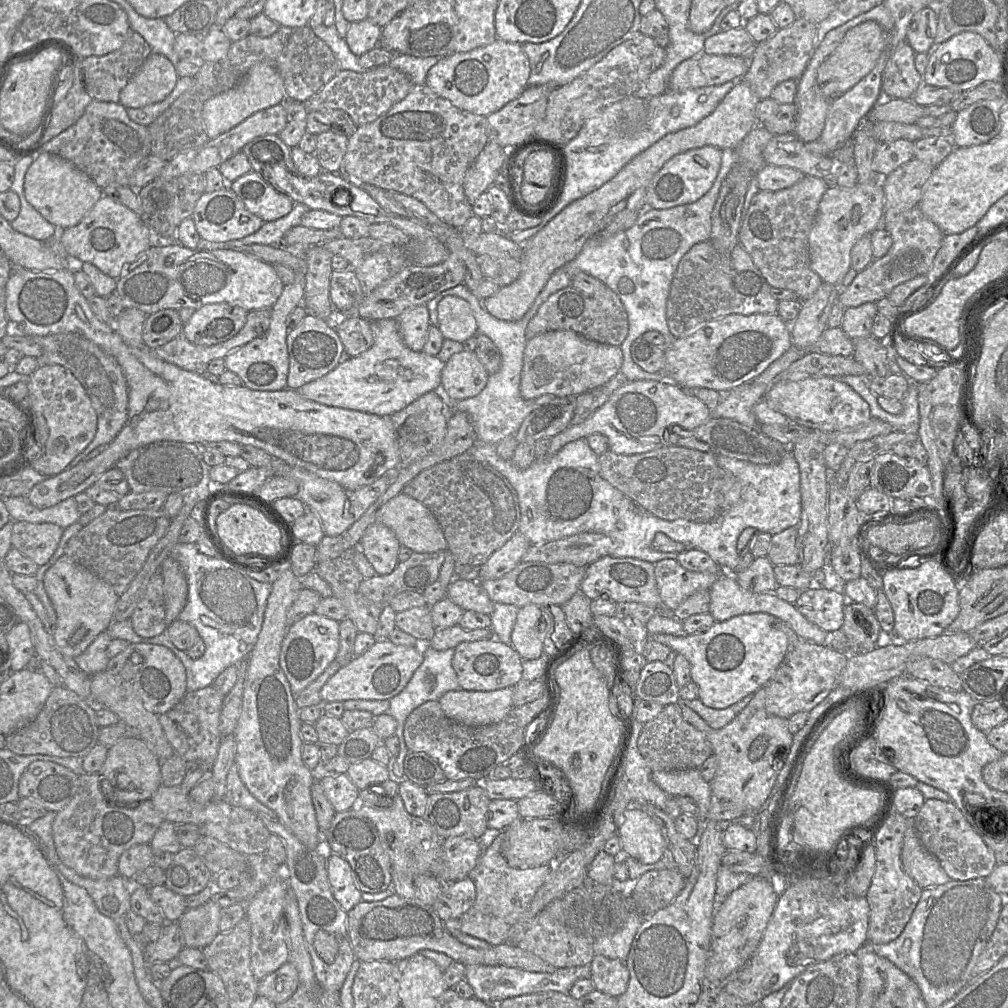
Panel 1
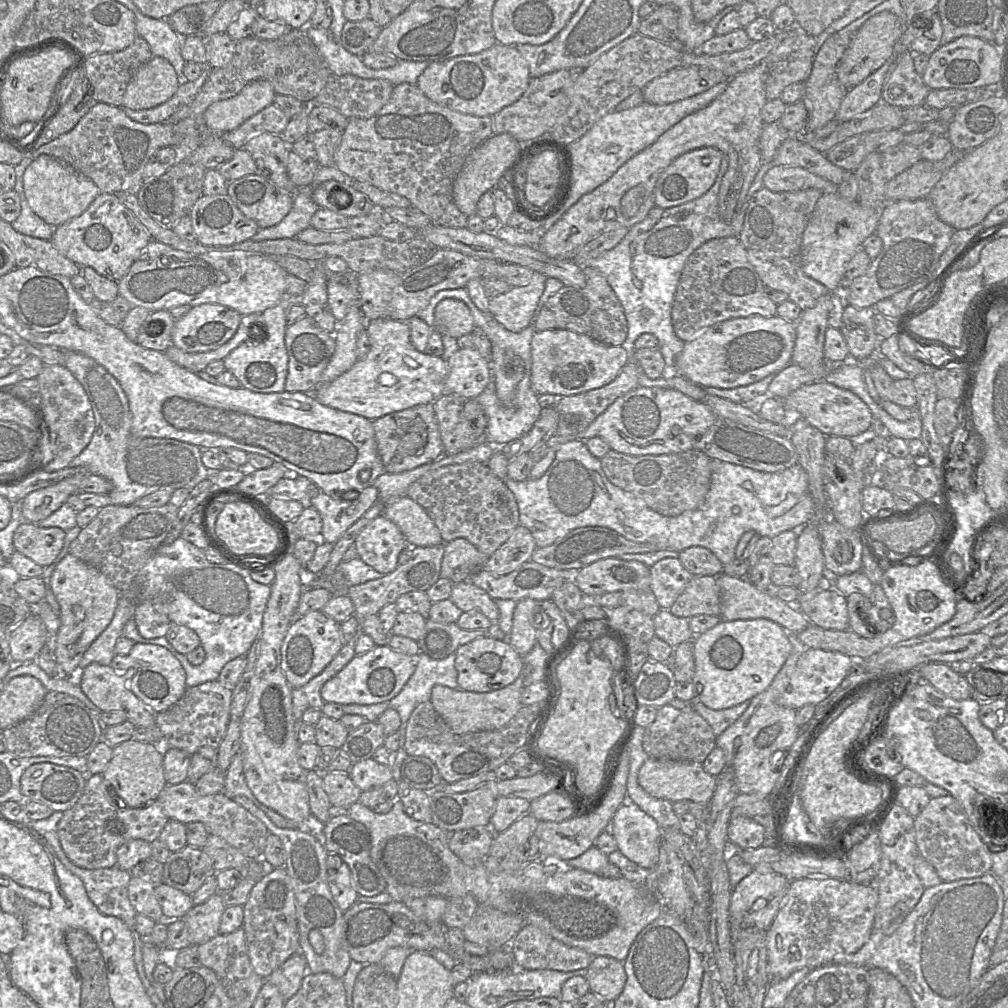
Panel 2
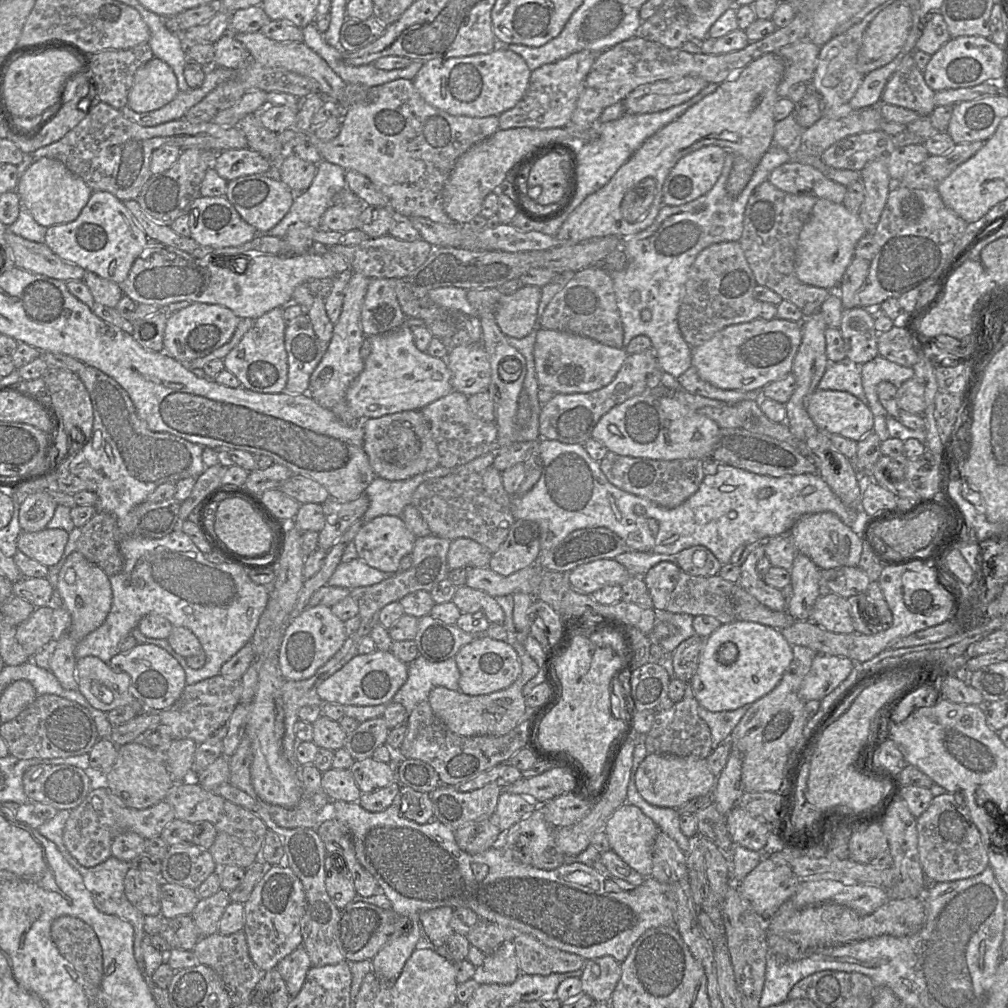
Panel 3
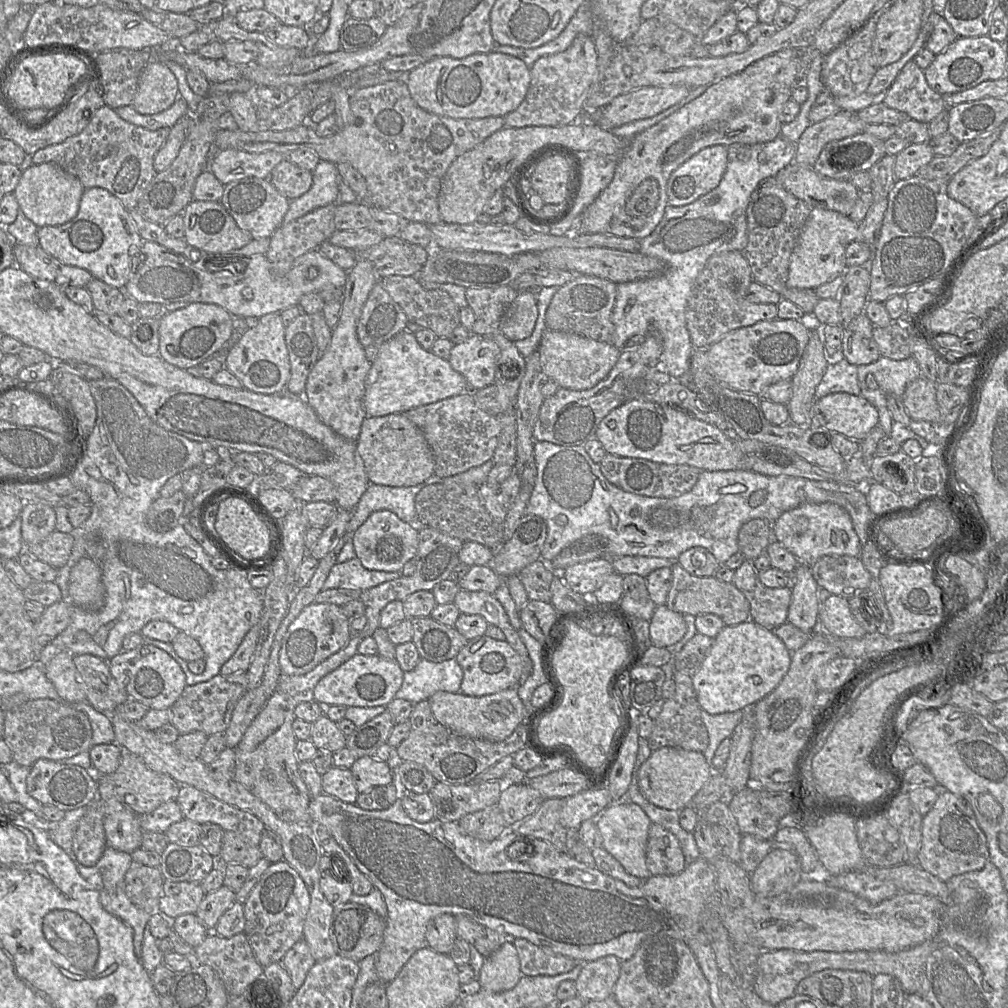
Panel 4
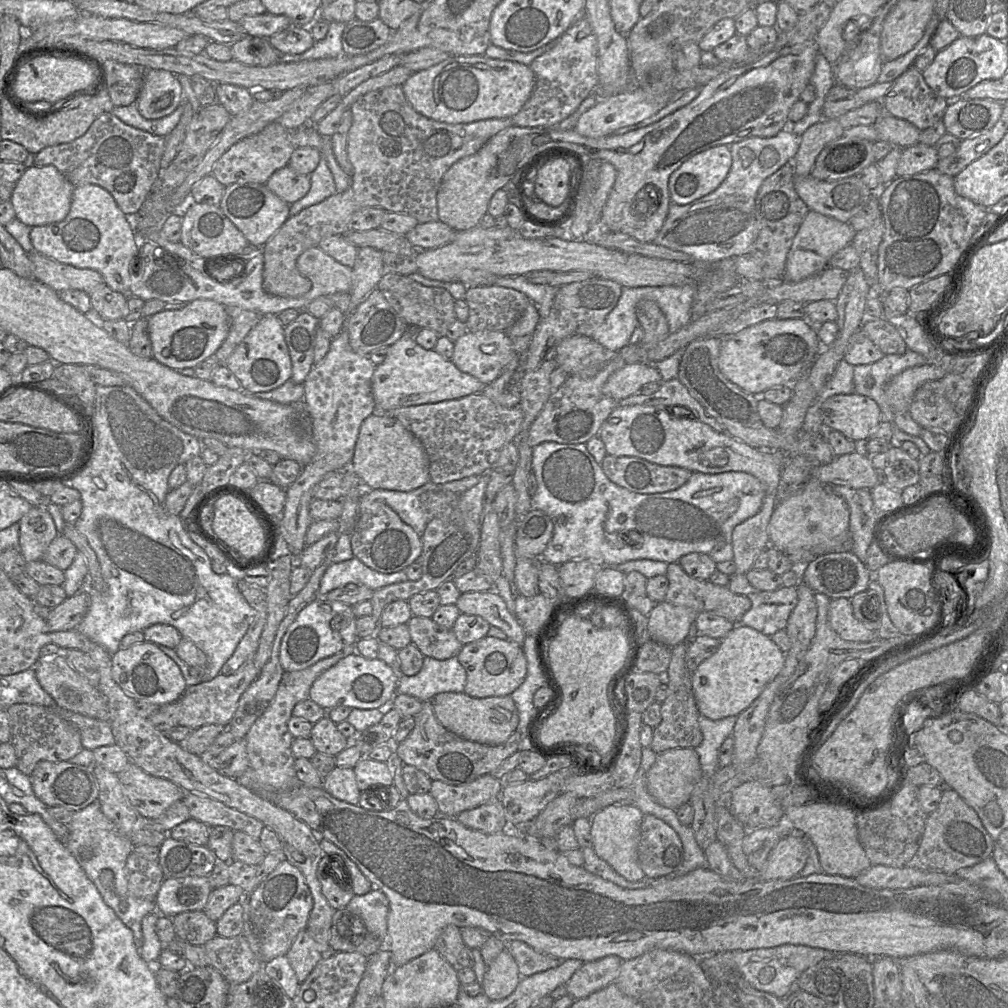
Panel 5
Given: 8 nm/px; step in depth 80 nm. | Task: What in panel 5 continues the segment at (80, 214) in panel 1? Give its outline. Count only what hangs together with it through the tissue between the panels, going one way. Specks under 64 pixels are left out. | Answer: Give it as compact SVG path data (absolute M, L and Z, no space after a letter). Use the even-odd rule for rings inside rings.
M53 165L27 167L14 185L10 198L15 218L30 227L44 226L64 220L70 211L74 188L75 186Z

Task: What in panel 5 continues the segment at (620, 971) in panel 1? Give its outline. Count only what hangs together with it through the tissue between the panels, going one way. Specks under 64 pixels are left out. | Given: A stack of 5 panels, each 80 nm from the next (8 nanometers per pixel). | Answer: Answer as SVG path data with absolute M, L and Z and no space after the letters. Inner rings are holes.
M610 955L584 963L566 983L567 995L574 999L582 999L615 982L622 961L620 957Z

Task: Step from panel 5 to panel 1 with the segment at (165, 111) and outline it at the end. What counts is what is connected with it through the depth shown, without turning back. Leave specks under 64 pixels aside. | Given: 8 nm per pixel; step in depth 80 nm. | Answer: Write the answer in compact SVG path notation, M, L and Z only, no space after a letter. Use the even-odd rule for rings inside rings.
M151 53L121 90L119 104L128 109L158 103L172 92L177 80L170 60Z

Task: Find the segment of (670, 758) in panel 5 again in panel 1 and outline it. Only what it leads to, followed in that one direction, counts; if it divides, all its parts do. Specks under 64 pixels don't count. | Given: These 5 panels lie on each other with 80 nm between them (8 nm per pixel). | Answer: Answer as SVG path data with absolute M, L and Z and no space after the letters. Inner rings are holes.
M698 769L653 771L652 780L670 797L689 796L693 798L699 807L699 818L697 820L708 820L708 811L713 803L713 795L710 783L706 782Z

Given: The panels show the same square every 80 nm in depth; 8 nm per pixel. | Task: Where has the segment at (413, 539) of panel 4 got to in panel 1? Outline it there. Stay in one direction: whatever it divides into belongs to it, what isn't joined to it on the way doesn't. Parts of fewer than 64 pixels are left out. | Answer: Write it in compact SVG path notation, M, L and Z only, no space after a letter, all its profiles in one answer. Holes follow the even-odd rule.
M379 521L365 530L359 544L377 575L388 575L397 566L400 543L394 533Z

